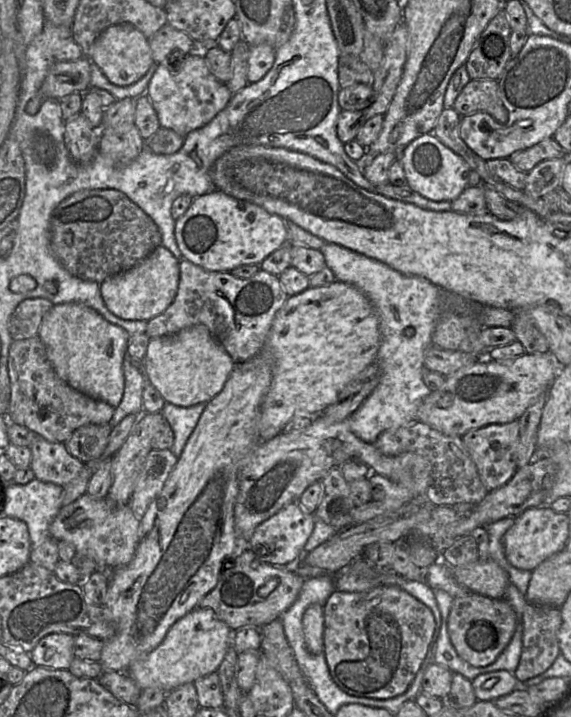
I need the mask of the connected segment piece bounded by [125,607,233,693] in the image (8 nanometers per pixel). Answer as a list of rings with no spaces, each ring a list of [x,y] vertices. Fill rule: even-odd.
[[[199,608],[188,612],[176,621],[163,641],[144,657],[133,661],[125,673],[143,690],[159,688],[165,693],[216,672],[228,647],[232,644],[233,631],[219,620],[212,609]]]

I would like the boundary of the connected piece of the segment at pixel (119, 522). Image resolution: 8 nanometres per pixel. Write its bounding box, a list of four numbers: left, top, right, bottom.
[49,493,139,569]

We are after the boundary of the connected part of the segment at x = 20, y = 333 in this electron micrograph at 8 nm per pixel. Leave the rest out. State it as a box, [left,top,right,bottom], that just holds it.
[9,298,53,341]

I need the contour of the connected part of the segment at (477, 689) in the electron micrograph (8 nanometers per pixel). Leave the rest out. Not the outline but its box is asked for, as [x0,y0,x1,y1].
[472,670,519,701]

